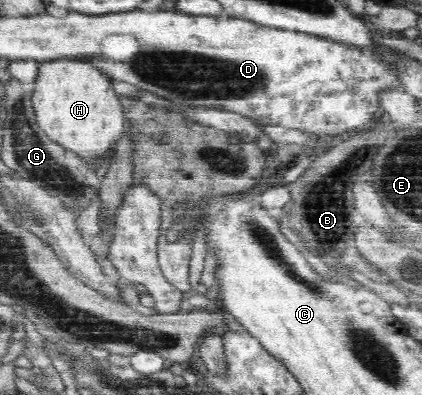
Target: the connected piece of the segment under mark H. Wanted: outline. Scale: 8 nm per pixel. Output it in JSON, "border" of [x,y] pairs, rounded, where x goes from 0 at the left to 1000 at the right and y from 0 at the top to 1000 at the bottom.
{"border":[[[123,152],[95,159],[90,195],[78,210],[78,281],[92,324],[128,362],[180,387],[178,397],[199,408],[232,408],[251,392],[270,357],[296,342],[296,294],[284,246],[265,223],[265,200],[211,162],[211,154]]]}

